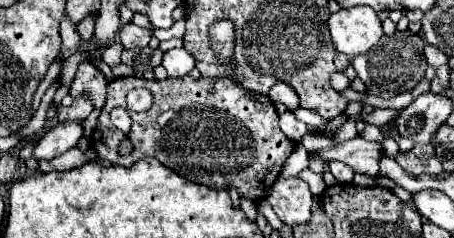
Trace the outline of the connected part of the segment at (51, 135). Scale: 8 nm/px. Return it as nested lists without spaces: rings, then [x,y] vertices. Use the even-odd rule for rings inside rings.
[[[76,121],[60,123],[54,129],[50,129],[44,137],[40,137],[40,141],[34,147],[32,157],[36,161],[54,159],[54,157],[66,153],[68,149],[76,147],[80,137],[82,137],[82,123],[76,123]]]

